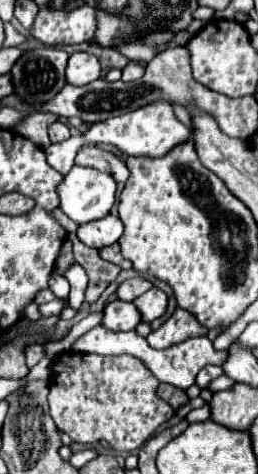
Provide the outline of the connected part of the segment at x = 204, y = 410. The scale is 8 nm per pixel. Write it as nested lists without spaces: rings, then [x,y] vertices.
[[[204,404],[202,408],[198,408],[198,410],[192,410],[188,416],[186,416],[186,420],[190,422],[190,424],[194,424],[194,422],[204,422],[204,420],[208,420],[210,418],[210,406],[208,404]]]

